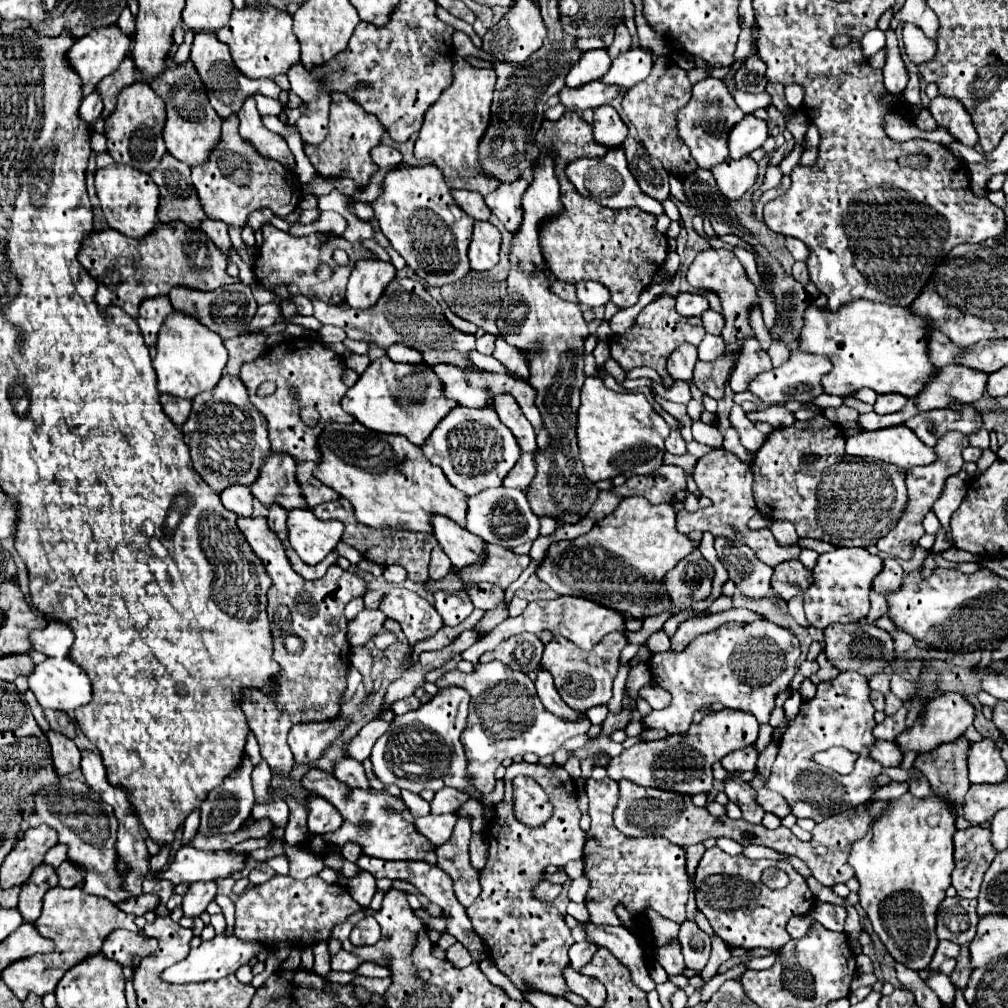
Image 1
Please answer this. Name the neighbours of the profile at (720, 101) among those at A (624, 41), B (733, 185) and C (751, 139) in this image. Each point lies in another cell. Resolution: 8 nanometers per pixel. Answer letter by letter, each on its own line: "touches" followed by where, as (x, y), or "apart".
A: apart
B: touches (718, 163)
C: touches (727, 134)

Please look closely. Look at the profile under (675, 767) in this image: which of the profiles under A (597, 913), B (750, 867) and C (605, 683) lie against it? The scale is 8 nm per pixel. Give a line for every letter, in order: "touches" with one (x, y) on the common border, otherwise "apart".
A: touches (612, 779)
B: apart
C: apart

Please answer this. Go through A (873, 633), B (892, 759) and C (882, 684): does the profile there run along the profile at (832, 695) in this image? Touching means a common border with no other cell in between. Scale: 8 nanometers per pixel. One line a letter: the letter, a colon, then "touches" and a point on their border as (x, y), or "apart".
A: touches (856, 672)
B: touches (878, 761)
C: touches (868, 684)

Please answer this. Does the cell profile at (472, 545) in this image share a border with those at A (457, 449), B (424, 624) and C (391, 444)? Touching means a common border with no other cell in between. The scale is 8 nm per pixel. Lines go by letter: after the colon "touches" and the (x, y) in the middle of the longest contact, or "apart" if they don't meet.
A: apart
B: apart
C: touches (444, 516)

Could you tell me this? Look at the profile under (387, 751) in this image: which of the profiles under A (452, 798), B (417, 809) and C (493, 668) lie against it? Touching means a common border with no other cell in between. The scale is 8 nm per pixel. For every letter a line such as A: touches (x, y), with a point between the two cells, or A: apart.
A: touches (451, 787)
B: touches (411, 790)
C: touches (462, 733)

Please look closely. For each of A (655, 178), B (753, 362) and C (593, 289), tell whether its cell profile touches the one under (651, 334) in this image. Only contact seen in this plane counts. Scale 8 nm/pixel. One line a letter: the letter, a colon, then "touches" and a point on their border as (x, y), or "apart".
A: apart
B: apart
C: apart

